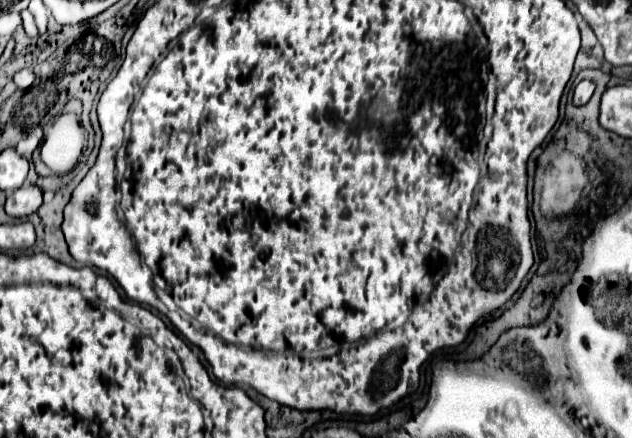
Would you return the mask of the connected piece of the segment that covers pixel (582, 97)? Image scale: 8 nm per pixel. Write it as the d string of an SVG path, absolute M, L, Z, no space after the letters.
M582 80L576 88L574 88L574 106L584 106L588 100L590 100L590 96L594 94L594 82L590 82L590 80Z

